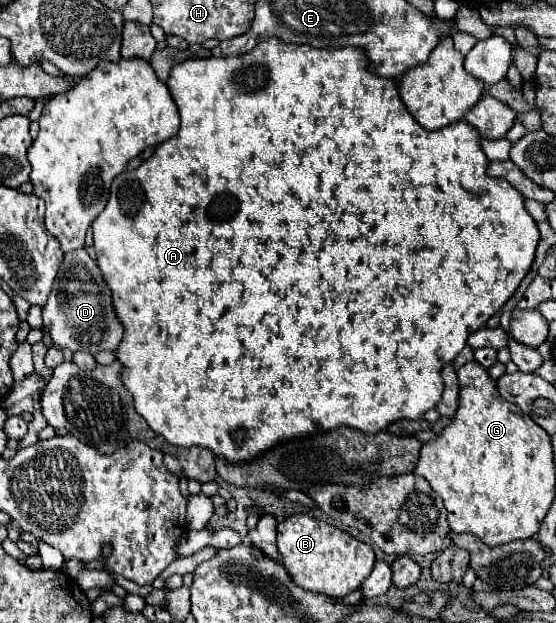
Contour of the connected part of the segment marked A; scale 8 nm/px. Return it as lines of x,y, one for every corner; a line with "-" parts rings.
272,38
266,40
264,44
256,46
252,52
244,54
244,56
224,56
224,58
196,58
196,60
184,60
180,64
176,64
170,70
170,78
168,78
168,88
170,94
182,114
182,130
170,138
168,142
162,142
154,154
142,162
136,170
132,172
122,172
120,176
114,178
112,188
110,188
110,200
106,204
106,208
96,216
96,220
92,222
92,232
94,232
94,248
96,248
96,262
100,266
100,270
104,272
108,286
112,290
112,298
116,302
116,314
120,316
120,322
124,324
124,340
120,342
120,350
116,350
118,360
124,364
124,372
122,372
122,380
126,384
126,388
130,390
130,394
134,396
134,406
136,412
148,422
148,426
164,436
170,444
174,446
206,446
210,448
216,456
224,456
230,462
240,462
240,460
248,460
258,456
260,452
276,446
278,442
284,442
288,438
300,438
306,434
316,432
320,426
322,430
330,430
330,428
338,428
338,426
350,426
350,428
358,428
364,430
368,434
376,434
380,430
384,430
390,422
402,420
402,418
410,418
410,420
418,420
422,418
424,412
432,410
442,396
442,378
440,378
440,370
442,366
450,364
466,346
466,338
482,328
488,318
492,318
508,300
510,296
516,292
516,288
520,286
522,278
528,274
532,262
534,262
534,252
540,240
540,232
536,226
536,220
528,214
526,206
524,206
524,196
510,186
506,180
500,178
490,178
486,174
488,168
488,158
482,152
480,146
480,132
466,124
464,120
446,126
442,130
426,130
422,128
414,116
408,112
406,104
402,102
400,94
398,94
398,82
392,78
382,78
378,74
372,74
368,68
368,56
364,54
364,50
356,48
356,46
344,46
344,48
310,48
304,44
286,44
280,38

